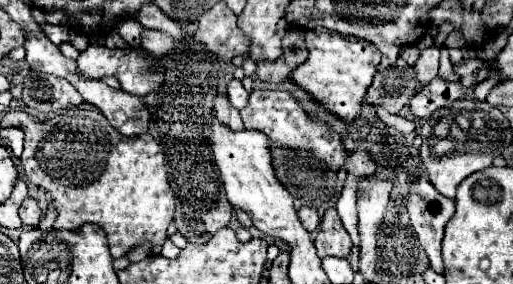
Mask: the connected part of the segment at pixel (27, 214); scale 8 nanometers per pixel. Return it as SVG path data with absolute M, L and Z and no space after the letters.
M27 196L19 208L19 216L23 220L23 224L29 224L29 226L37 226L39 220L41 220L41 208L39 208L39 202L31 196Z

